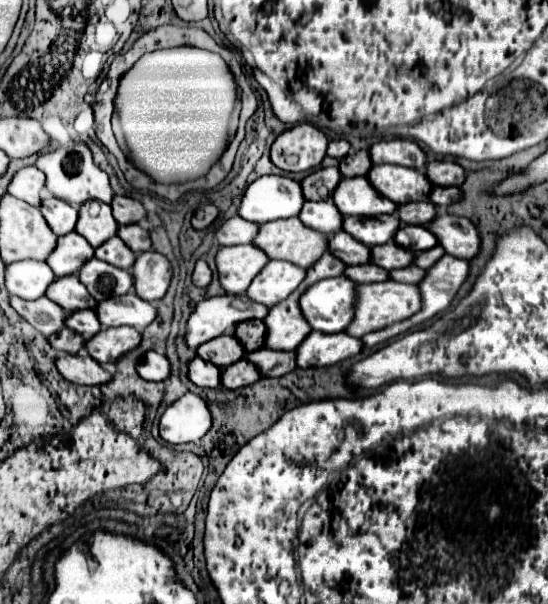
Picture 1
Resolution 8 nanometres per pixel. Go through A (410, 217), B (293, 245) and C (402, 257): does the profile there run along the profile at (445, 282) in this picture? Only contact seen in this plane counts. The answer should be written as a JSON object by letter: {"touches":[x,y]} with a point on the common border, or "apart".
{"A":"apart","B":"apart","C":"apart"}

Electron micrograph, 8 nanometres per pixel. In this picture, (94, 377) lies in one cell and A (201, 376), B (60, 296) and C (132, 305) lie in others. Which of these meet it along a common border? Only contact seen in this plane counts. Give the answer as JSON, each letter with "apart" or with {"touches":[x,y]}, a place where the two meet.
{"A":"apart","B":"apart","C":"apart"}

